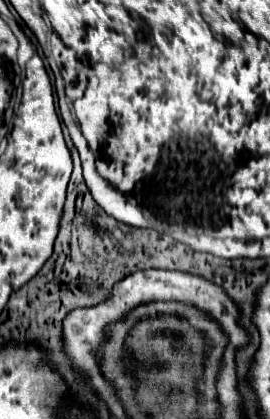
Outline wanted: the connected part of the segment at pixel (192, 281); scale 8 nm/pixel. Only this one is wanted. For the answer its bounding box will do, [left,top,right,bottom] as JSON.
[63,270,247,364]

